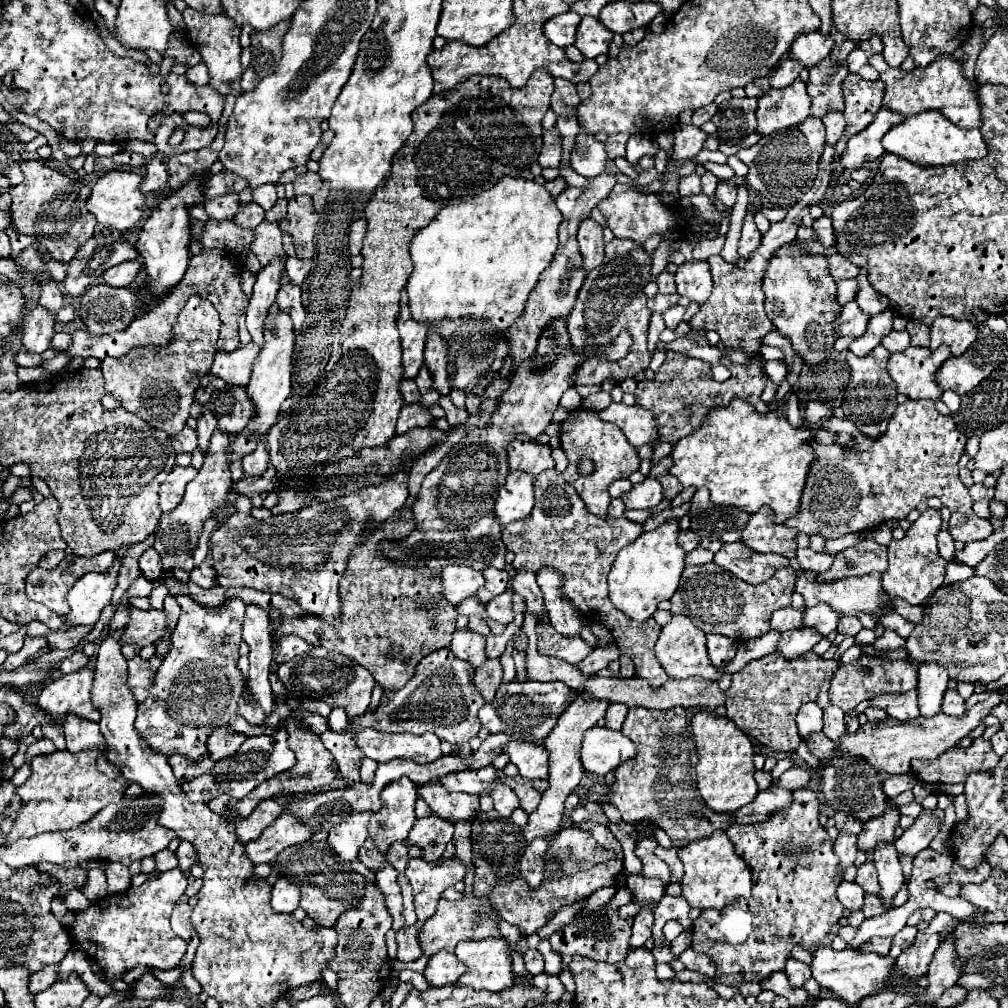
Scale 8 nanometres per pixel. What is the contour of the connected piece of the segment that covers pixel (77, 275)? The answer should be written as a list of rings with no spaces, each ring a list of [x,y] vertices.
[[[113,235],[91,237],[69,261],[67,277],[61,281],[65,295],[79,297],[87,287],[101,283],[103,273],[121,261],[137,259],[137,249],[133,243],[121,239],[115,241]]]

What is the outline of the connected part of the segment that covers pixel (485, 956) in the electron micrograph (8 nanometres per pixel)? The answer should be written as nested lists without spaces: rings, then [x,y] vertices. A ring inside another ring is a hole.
[[[503,939],[465,941],[455,947],[455,955],[467,967],[457,981],[459,985],[469,985],[475,991],[503,991],[511,987],[511,955]]]

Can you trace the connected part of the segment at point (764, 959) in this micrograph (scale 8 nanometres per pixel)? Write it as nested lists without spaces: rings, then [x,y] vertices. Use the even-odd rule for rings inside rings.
[[[797,789],[793,793],[793,803],[787,811],[775,813],[763,825],[731,825],[727,837],[735,845],[735,853],[751,867],[753,873],[753,895],[749,899],[737,899],[723,907],[723,911],[701,911],[691,927],[691,947],[697,953],[703,953],[713,959],[717,973],[715,983],[725,985],[743,985],[749,981],[761,983],[775,971],[783,971],[789,957],[793,941],[815,935],[817,925],[817,947],[829,935],[831,925],[843,917],[843,905],[835,897],[835,853],[833,841],[827,831],[819,825],[819,799],[811,789]]]

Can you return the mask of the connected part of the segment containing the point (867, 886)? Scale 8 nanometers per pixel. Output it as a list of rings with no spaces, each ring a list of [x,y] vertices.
[[[867,859],[859,869],[857,869],[857,877],[855,883],[863,887],[865,893],[879,893],[879,883],[875,881],[875,867],[871,865],[871,859]]]

